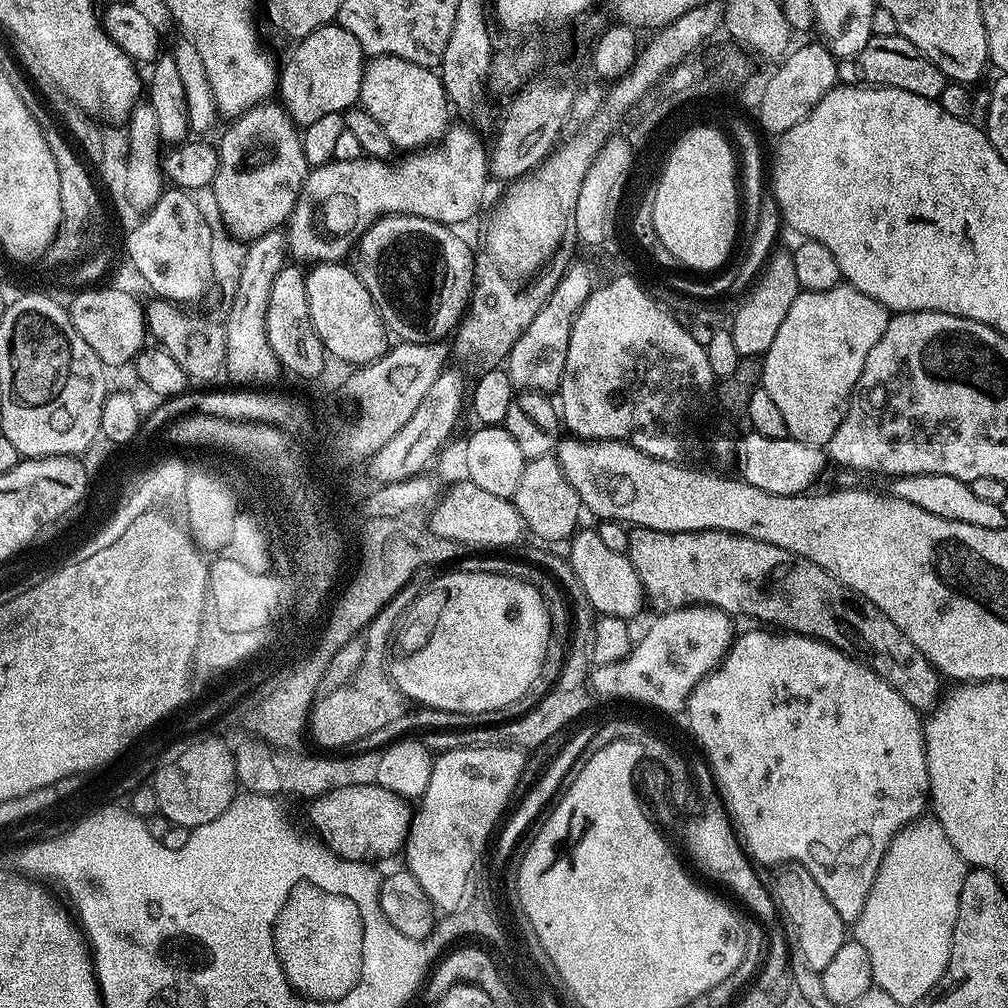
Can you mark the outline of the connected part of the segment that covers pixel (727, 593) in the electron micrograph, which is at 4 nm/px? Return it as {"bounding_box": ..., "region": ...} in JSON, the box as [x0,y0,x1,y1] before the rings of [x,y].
{"bounding_box":[627,527,784,613],"region":[[[633,527],[629,531],[627,555],[631,557],[632,566],[640,576],[641,586],[647,599],[652,599],[653,606],[658,608],[656,610],[684,608],[688,605],[712,605],[727,613],[732,608],[744,608],[744,604],[748,604],[748,600],[752,600],[752,596],[756,596],[756,588],[760,588],[760,584],[764,584],[764,576],[768,576],[768,572],[772,572],[772,568],[776,568],[776,564],[780,564],[780,560],[784,560],[784,556],[780,556],[778,546],[767,544],[761,540],[752,540],[749,536],[735,536],[732,532],[659,532],[638,527]]]}

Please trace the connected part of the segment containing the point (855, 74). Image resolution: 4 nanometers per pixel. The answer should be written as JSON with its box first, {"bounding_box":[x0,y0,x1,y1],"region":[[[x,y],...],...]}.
{"bounding_box":[836,34,946,101],"region":[[[899,34],[894,36],[873,36],[858,50],[858,54],[845,56],[836,65],[836,78],[841,85],[883,86],[906,90],[910,94],[918,94],[927,100],[939,101],[946,78],[914,42],[910,42]]]}

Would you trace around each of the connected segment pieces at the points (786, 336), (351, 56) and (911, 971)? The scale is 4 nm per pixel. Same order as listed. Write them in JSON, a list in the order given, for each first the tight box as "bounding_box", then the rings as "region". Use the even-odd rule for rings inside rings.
[{"bounding_box":[762,282,889,448],"region":[[[847,282],[835,284],[830,290],[802,290],[797,294],[786,313],[782,327],[778,329],[778,334],[774,334],[770,350],[762,357],[762,390],[770,394],[770,398],[774,398],[791,439],[815,448],[824,448],[832,441],[838,426],[842,426],[842,418],[848,412],[848,402],[862,374],[862,366],[866,366],[866,358],[878,342],[878,338],[882,338],[889,319],[889,309],[883,308],[877,300],[862,294],[862,290]]]},{"bounding_box":[278,22,366,128],"region":[[[333,22],[303,37],[278,76],[281,103],[297,124],[303,128],[323,115],[342,114],[355,107],[360,99],[366,57],[354,34]]]},{"bounding_box":[854,818,966,1006],"region":[[[935,818],[913,820],[911,824],[907,824],[905,828],[901,828],[884,849],[884,857],[881,858],[877,867],[876,877],[872,883],[872,888],[868,891],[868,897],[864,903],[860,919],[855,921],[854,928],[856,928],[856,932],[854,932],[854,936],[855,939],[860,941],[862,946],[866,946],[866,950],[870,954],[872,979],[875,987],[882,989],[886,994],[890,994],[892,998],[896,999],[903,1006],[914,1006],[918,1001],[923,1000],[925,996],[933,995],[934,989],[944,978],[944,971],[948,969],[948,959],[952,953],[952,935],[956,929],[956,919],[958,918],[958,910],[960,909],[960,895],[964,889],[965,875],[966,865],[964,860],[956,853],[954,846],[950,842],[950,838],[946,838],[946,830],[942,830],[942,826]]]}]

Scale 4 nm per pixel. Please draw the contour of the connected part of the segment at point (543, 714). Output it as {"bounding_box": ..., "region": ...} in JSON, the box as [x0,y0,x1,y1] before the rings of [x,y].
{"bounding_box":[426,656,590,754],"region":[[[576,656],[567,661],[560,671],[559,679],[555,681],[548,692],[544,696],[537,699],[536,705],[530,709],[521,711],[521,716],[509,719],[506,724],[498,724],[491,728],[470,728],[467,730],[436,730],[431,733],[430,738],[427,737],[426,743],[433,753],[439,754],[446,751],[454,751],[455,748],[513,748],[515,750],[529,750],[528,748],[536,748],[539,744],[544,744],[559,728],[564,728],[571,722],[575,716],[580,716],[588,708],[588,696],[590,697],[590,688],[586,683],[586,670],[584,674],[585,657]]]}

